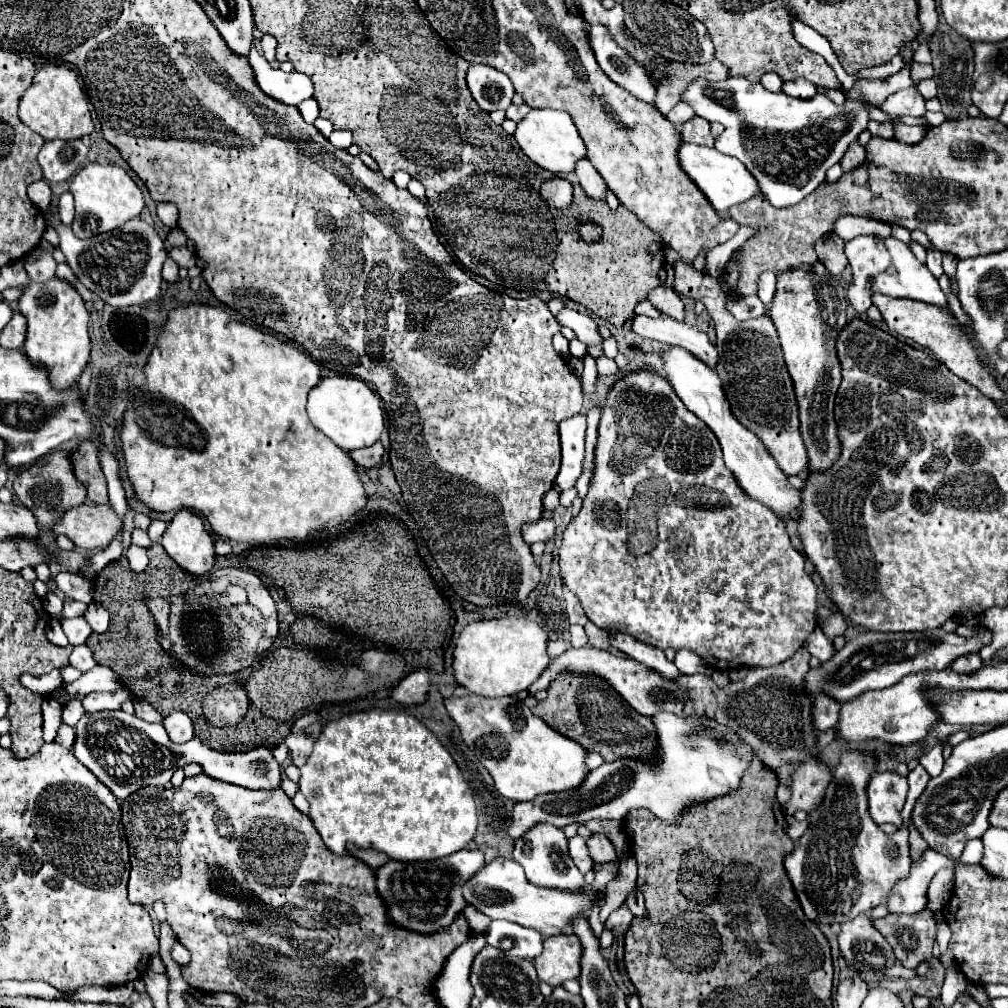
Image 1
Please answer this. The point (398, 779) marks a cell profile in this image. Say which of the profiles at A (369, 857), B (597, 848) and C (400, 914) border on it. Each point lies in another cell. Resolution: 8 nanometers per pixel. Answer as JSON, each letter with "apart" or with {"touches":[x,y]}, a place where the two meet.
{"A":{"touches":[366,849]},"B":"apart","C":{"touches":[430,860]}}

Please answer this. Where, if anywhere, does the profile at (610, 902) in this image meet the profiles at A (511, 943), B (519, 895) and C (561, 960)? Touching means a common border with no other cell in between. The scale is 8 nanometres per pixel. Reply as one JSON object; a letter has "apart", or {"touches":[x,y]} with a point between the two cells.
{"A":"apart","B":{"touches":[605,896]},"C":"apart"}

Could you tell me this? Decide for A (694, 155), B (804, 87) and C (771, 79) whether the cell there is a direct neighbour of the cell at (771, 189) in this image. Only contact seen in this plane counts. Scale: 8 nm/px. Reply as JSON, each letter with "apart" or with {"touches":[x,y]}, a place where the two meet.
{"A":{"touches":[742,164]},"B":{"touches":[798,97]},"C":{"touches":[768,89]}}

